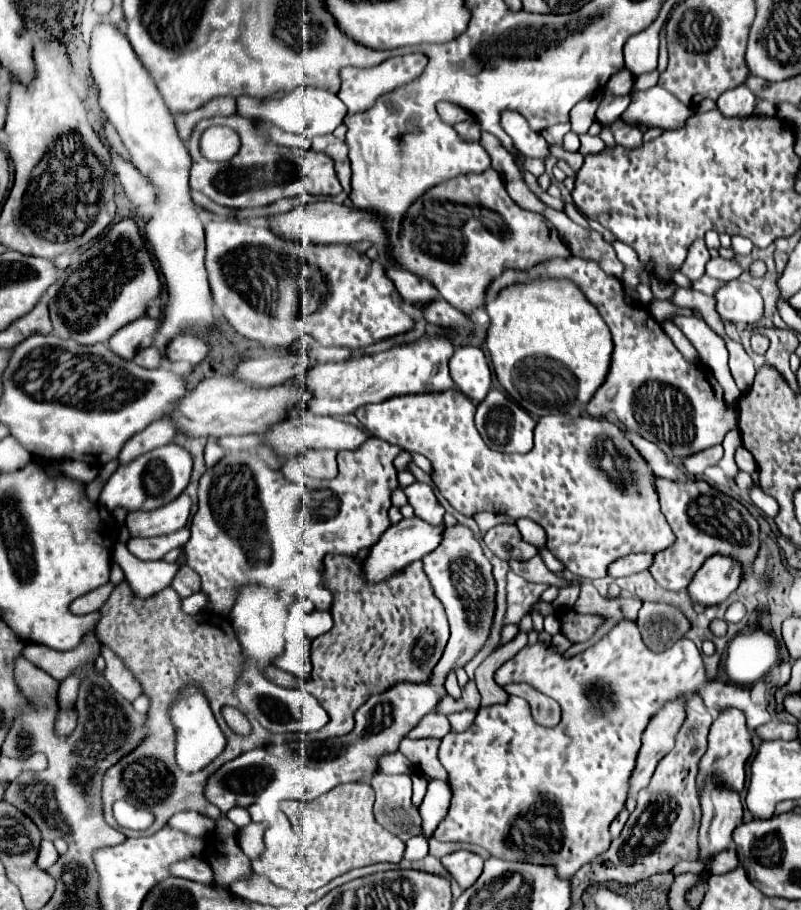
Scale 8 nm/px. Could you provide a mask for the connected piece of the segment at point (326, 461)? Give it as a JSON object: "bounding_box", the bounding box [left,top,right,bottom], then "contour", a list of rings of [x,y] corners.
{"bounding_box":[281,449,337,483],"contour":[[[307,449],[301,455],[287,459],[281,467],[281,473],[287,481],[301,483],[301,477],[313,479],[333,479],[337,475],[337,461],[333,449]]]}

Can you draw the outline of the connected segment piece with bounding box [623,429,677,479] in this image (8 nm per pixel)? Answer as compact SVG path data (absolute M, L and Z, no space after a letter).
M623 431L625 437L629 437L629 441L633 443L633 447L641 453L641 457L645 457L645 463L649 465L649 469L655 473L655 475L661 475L665 479L677 479L677 473L675 473L675 465L667 459L667 455L657 449L655 443L643 439L641 435L633 433L633 431Z

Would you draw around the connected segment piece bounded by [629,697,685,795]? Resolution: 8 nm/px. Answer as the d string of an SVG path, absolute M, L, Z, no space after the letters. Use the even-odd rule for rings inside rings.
M683 697L667 703L647 725L643 733L643 745L637 755L637 765L633 777L629 779L629 795L637 795L643 787L649 785L649 779L657 763L673 749L675 733L679 731L685 719Z

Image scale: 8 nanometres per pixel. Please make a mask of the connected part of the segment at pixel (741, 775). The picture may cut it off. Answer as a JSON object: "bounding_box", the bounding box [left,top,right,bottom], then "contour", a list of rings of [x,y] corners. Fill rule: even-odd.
{"bounding_box":[697,709,753,791],"contour":[[[727,709],[725,713],[721,713],[709,731],[709,747],[705,751],[705,755],[699,761],[699,773],[697,773],[697,789],[701,791],[701,781],[705,781],[703,777],[717,777],[717,781],[725,781],[725,785],[729,785],[731,789],[741,791],[743,783],[745,783],[745,761],[751,755],[753,747],[751,747],[751,733],[745,725],[745,717],[741,711],[737,709]]]}

